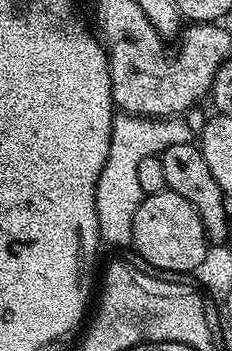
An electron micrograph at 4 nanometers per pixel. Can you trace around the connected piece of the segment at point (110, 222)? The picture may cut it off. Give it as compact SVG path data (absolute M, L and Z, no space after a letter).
M203 107L189 108L182 118L157 118L154 116L129 116L116 114L112 117L110 134L110 154L106 154L106 166L96 187L96 213L100 239L105 245L113 244L116 248L128 248L134 234L134 214L145 198L142 186L138 186L138 165L142 158L159 156L170 146L191 144L194 134L200 133L209 118Z

